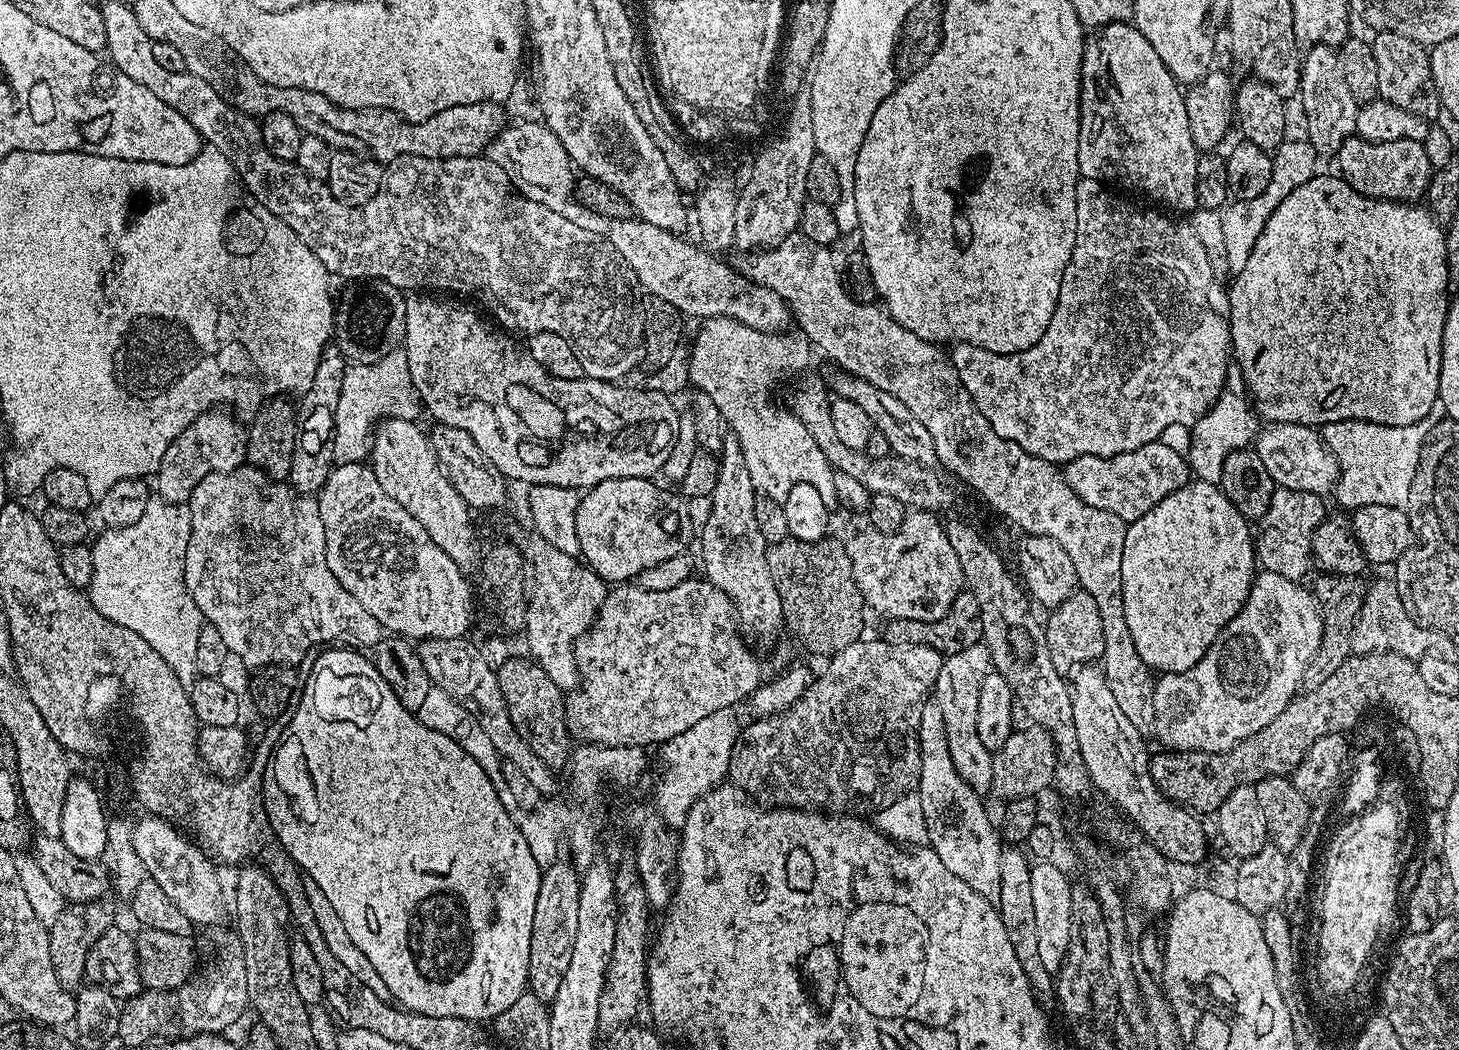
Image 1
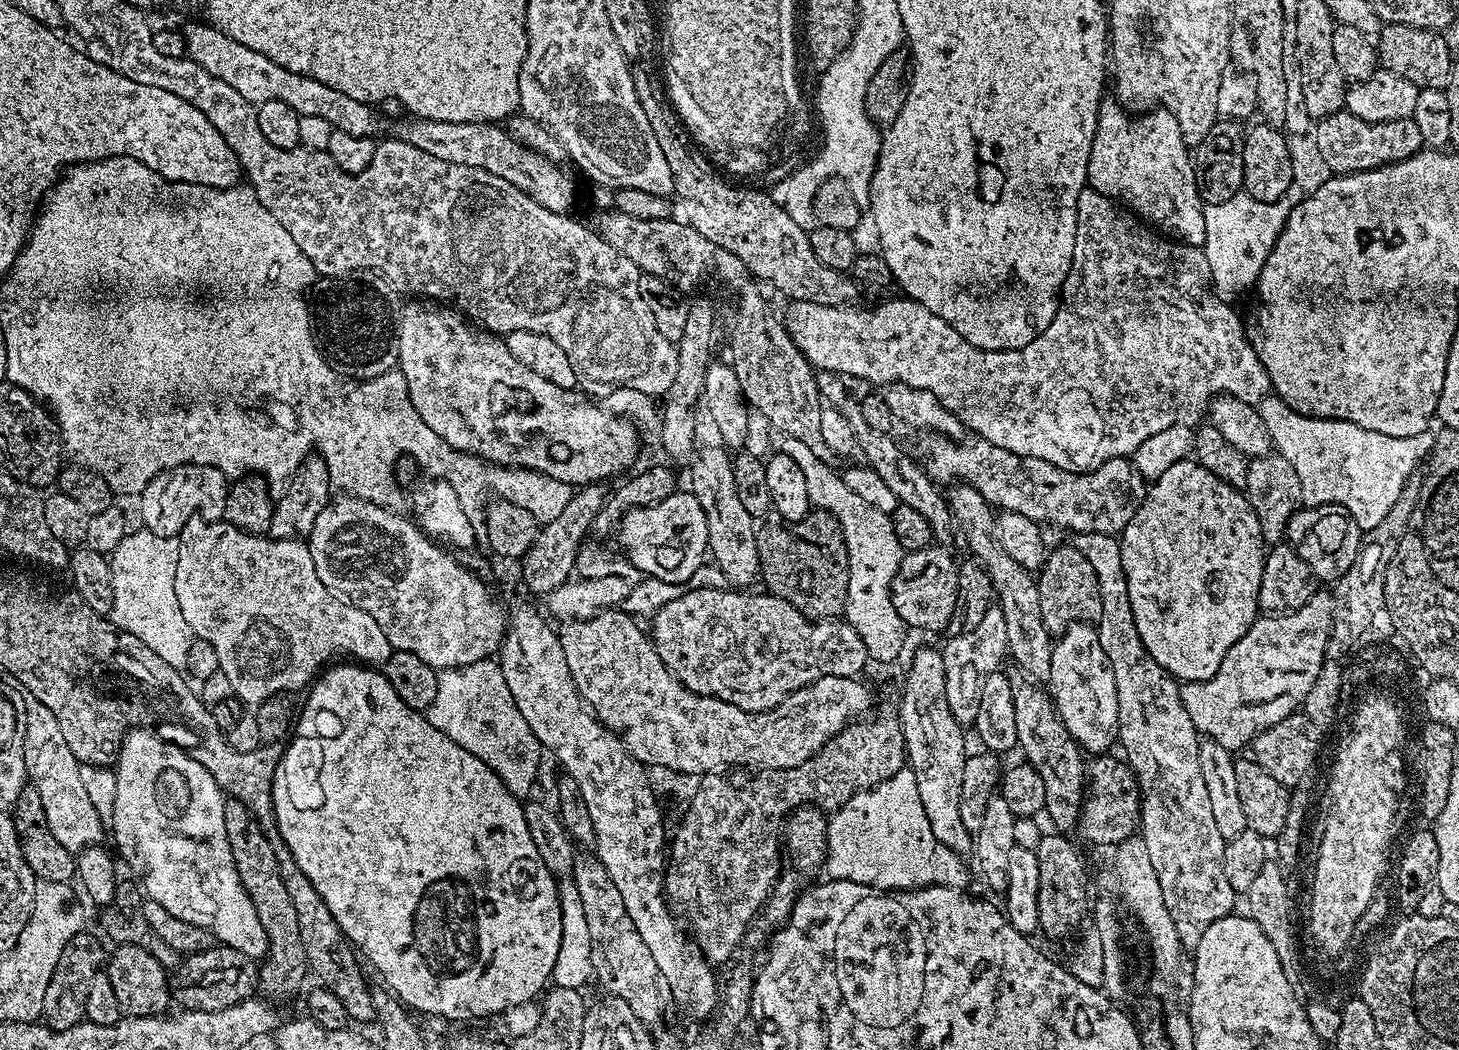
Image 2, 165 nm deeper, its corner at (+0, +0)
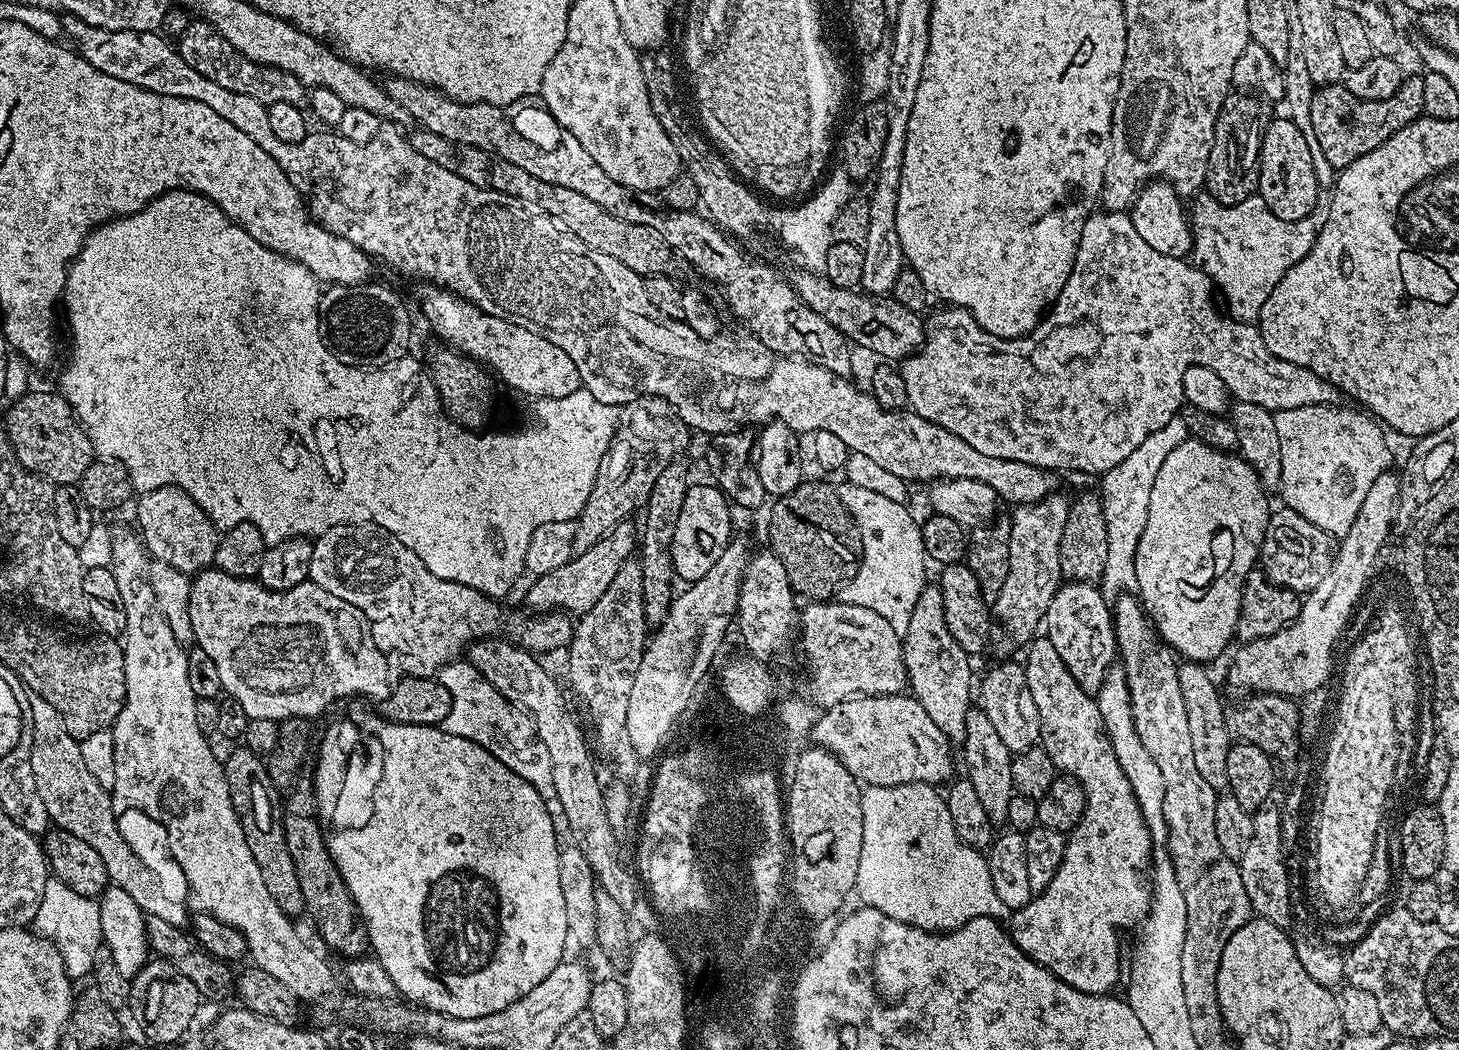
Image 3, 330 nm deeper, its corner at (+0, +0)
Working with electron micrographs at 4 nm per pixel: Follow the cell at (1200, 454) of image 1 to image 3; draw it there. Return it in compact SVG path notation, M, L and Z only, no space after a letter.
M1304 404L1275 413L1270 420L1274 448L1280 451L1280 496L1285 506L1333 538L1345 536L1366 490L1389 467L1375 430L1356 412Z

